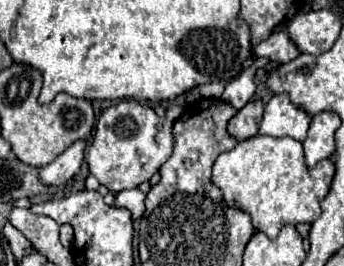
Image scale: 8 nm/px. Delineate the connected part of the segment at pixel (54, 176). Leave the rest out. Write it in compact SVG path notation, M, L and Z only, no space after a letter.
M76 141L64 153L60 153L50 165L42 167L40 169L42 183L60 185L60 183L66 183L68 179L72 179L80 171L84 149L86 149L86 141Z

